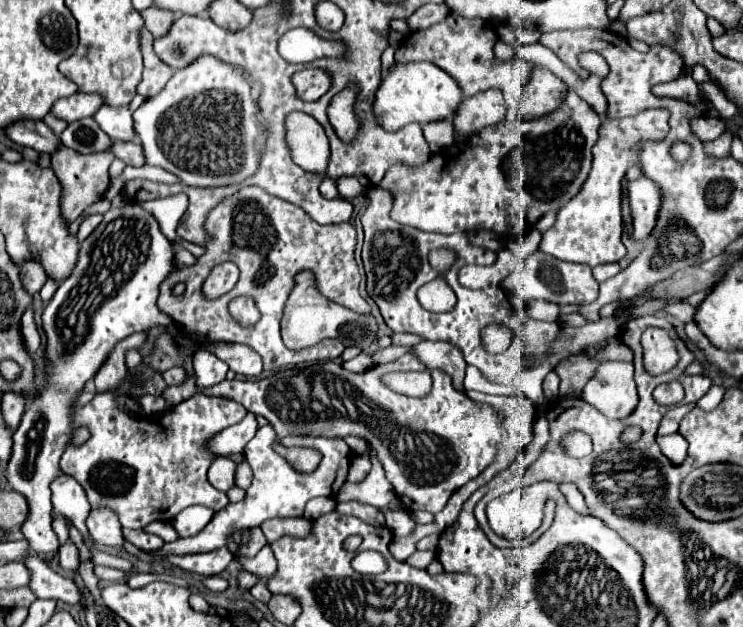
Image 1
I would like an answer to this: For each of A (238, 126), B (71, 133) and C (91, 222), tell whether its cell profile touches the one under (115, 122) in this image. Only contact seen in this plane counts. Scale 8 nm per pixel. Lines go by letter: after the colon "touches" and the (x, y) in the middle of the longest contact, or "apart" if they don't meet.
A: touches (132, 126)
B: touches (101, 128)
C: apart

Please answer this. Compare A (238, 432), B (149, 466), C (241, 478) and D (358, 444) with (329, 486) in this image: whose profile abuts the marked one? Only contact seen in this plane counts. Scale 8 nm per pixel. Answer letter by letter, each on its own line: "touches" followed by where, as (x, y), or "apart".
A: touches (249, 440)
B: touches (222, 507)
C: touches (251, 471)
D: touches (348, 445)

